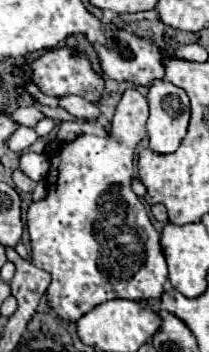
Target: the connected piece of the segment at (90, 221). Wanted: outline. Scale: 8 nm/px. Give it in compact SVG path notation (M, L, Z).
M127 90L119 100L113 120L139 120L139 138L137 128L113 122L105 138L83 134L73 142L63 144L51 156L51 170L45 178L47 198L33 202L27 210L31 258L37 268L43 268L51 274L47 296L51 308L63 320L79 320L85 312L93 310L105 300L147 300L159 298L163 294L163 284L167 280L167 264L159 244L159 232L151 224L139 198L131 192L133 156L137 144L147 136L147 116L149 112L145 96L141 96L137 90Z

